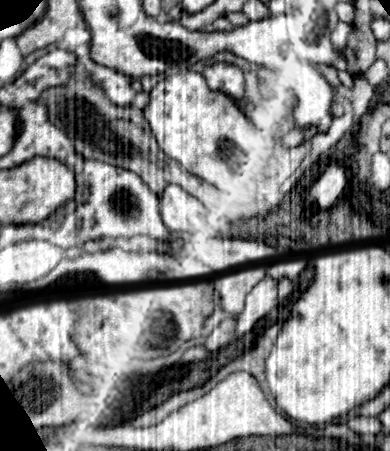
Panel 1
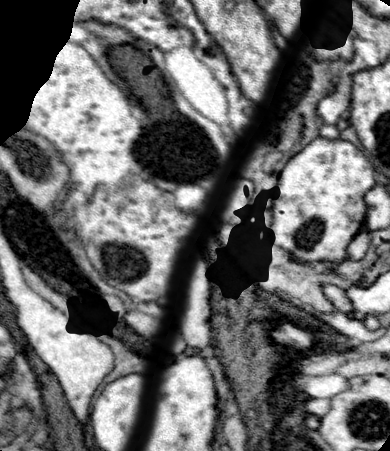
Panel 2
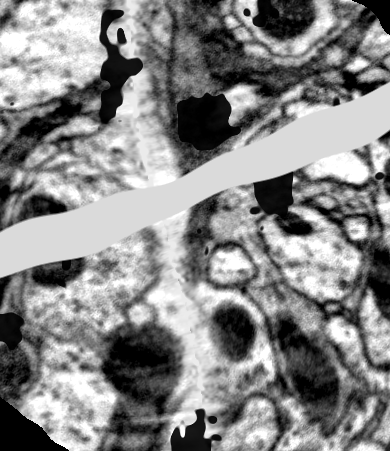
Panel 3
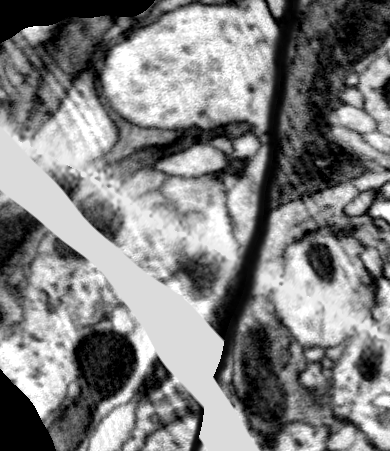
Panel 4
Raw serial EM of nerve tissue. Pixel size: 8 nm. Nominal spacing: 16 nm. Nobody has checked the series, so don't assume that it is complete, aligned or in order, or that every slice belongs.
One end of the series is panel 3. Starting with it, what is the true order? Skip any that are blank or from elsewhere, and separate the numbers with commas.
3, 1, 2, 4

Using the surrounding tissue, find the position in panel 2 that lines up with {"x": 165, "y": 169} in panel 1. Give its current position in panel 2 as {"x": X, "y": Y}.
{"x": 266, "y": 173}

